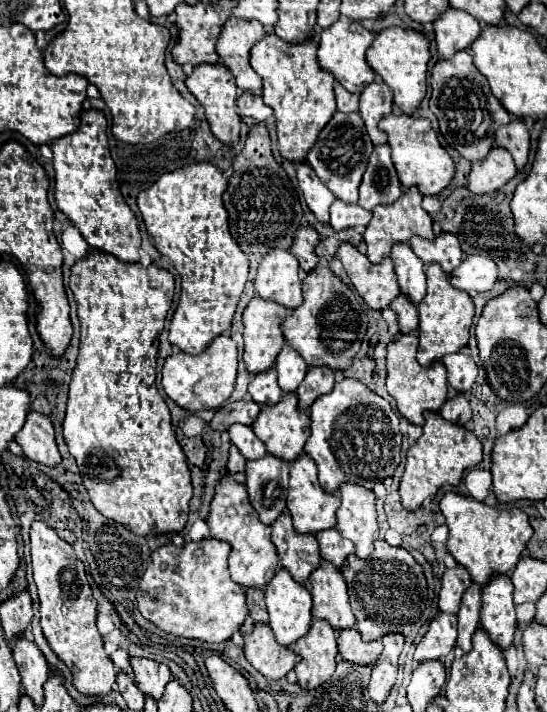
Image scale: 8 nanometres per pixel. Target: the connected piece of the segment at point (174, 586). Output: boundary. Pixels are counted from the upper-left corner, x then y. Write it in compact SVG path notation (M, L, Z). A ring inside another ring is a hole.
M213 537L201 541L185 541L181 547L167 543L155 549L151 553L149 567L139 581L137 607L141 615L173 635L195 637L207 643L221 643L231 639L231 635L239 629L239 625L247 617L247 605L245 605L245 589L229 577L229 567L227 567L229 553L231 553L229 543L223 543Z

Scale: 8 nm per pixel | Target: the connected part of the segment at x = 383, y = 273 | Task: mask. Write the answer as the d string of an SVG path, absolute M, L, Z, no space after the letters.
M341 243L337 255L349 273L351 283L369 307L385 309L401 293L393 261L389 257L385 257L381 263L371 263L351 243Z

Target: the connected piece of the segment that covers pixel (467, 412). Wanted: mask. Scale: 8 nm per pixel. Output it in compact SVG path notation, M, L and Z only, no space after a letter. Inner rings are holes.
M455 393L453 397L449 397L445 401L445 405L441 407L439 411L445 419L453 421L453 423L459 423L459 425L465 425L469 419L471 419L471 403L467 399L465 393Z

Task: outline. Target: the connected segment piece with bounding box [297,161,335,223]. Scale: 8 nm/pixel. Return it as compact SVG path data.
M307 161L297 163L297 179L299 179L299 187L305 195L309 209L317 215L319 221L327 223L329 221L329 207L331 207L335 195L321 183L321 179L317 179L313 167L309 167Z

